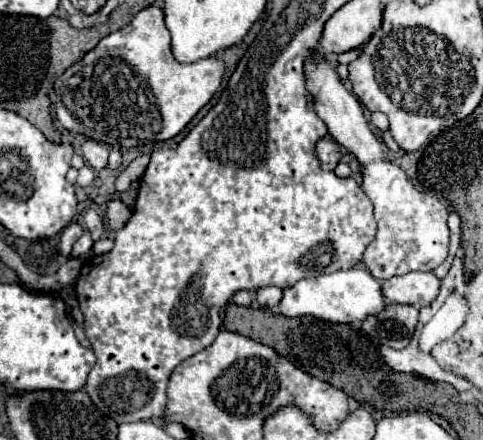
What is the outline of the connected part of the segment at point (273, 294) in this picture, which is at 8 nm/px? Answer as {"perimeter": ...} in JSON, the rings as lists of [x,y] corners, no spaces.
{"perimeter":[[[265,287],[265,289],[259,289],[257,291],[257,301],[261,307],[267,307],[267,309],[275,309],[281,301],[281,295],[283,291],[277,289],[277,287]]]}

